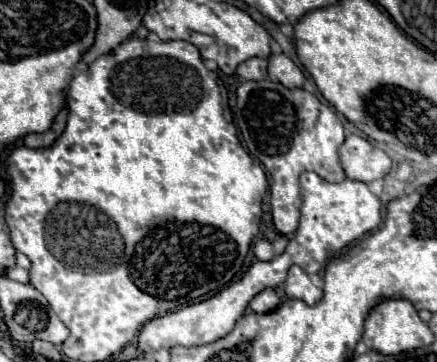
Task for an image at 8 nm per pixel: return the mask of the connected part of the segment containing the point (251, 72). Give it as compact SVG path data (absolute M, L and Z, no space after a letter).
M251 58L251 60L245 60L237 68L237 74L243 80L263 80L263 78L267 78L267 66L269 66L267 60L263 60L263 58Z

